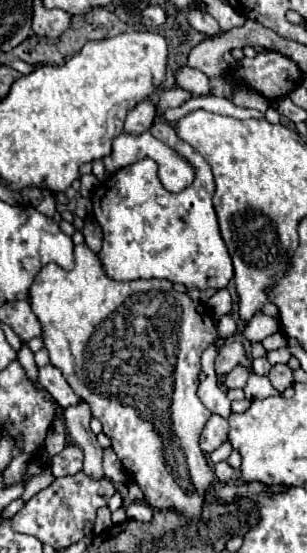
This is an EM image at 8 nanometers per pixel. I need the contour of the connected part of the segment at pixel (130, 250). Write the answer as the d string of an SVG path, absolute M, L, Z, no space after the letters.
M155 122L151 134L185 156L197 176L191 186L173 194L159 182L157 164L151 158L143 158L105 180L97 188L99 204L95 204L95 218L103 230L103 248L99 252L103 268L109 278L119 282L163 278L197 290L227 288L233 278L233 266L213 210L215 180L211 166L195 148L179 140L175 128L167 122Z

